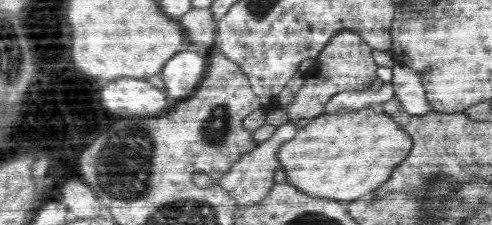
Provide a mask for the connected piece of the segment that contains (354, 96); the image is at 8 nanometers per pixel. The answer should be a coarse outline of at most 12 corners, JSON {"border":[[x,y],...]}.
{"border":[[379,67],[383,85],[377,91],[341,91],[325,104],[324,113],[374,107],[395,98],[393,70]]}

